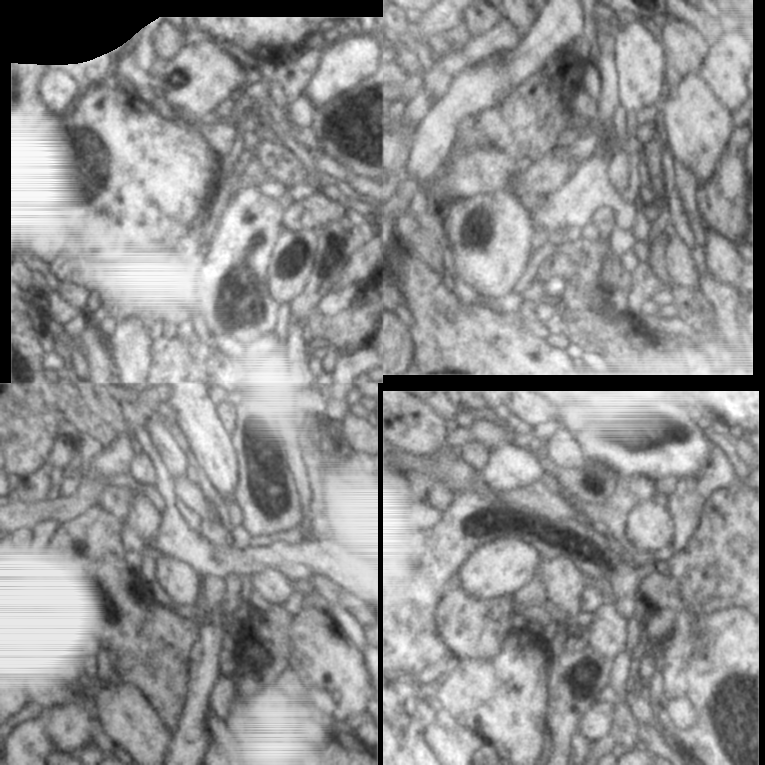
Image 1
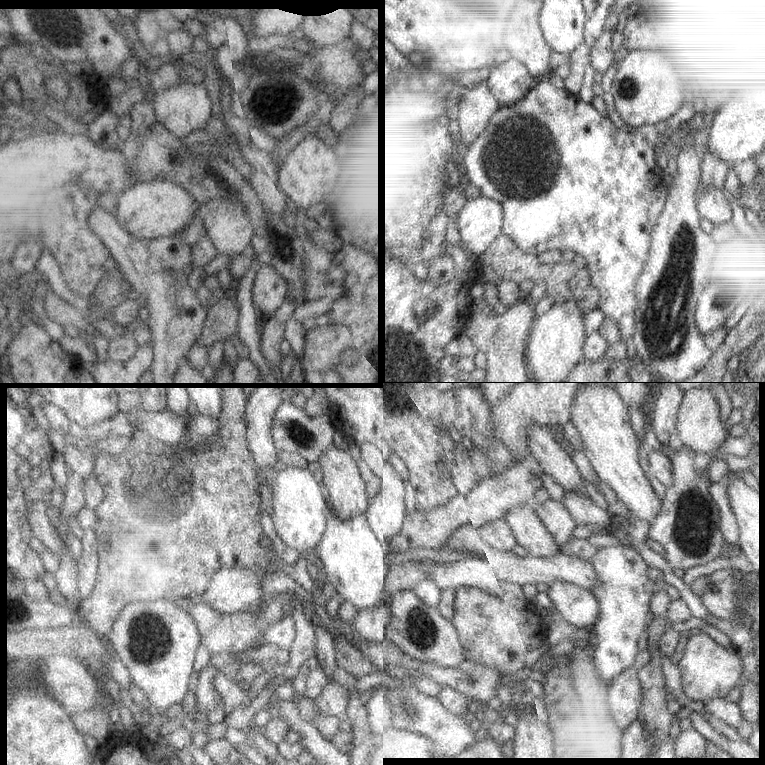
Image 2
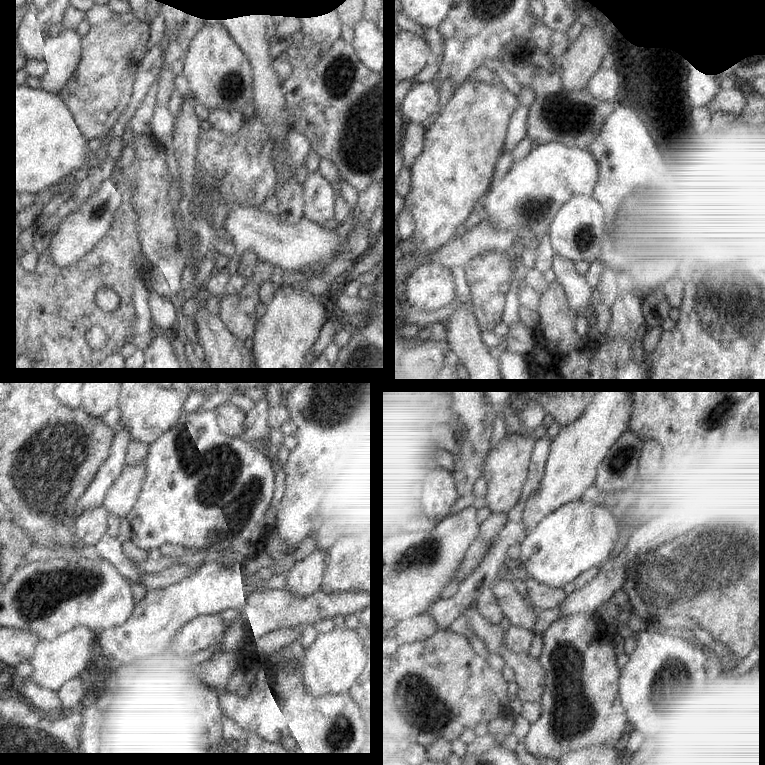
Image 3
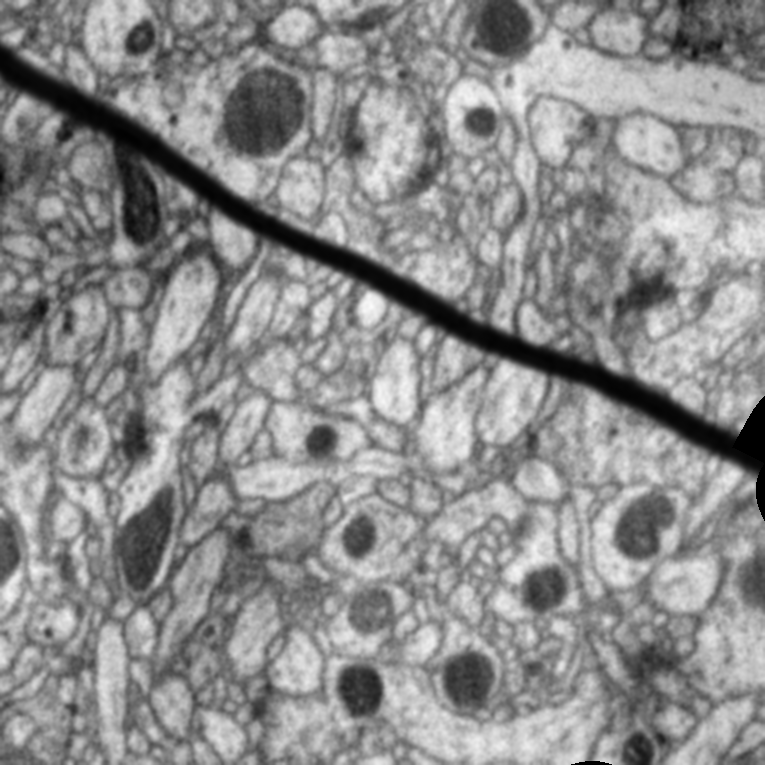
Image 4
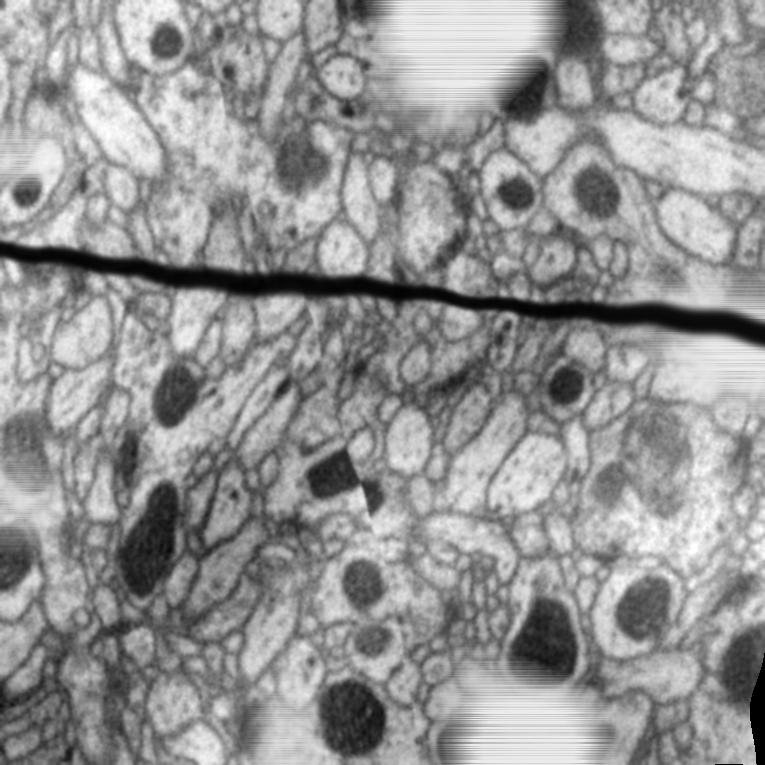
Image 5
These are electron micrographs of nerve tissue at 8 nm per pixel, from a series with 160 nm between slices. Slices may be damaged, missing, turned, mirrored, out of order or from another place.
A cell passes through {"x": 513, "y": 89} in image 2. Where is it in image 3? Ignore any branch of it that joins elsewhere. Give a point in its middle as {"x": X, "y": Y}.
{"x": 418, "y": 104}

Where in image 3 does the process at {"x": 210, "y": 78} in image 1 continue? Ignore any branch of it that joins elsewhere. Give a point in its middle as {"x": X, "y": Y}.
{"x": 219, "y": 78}

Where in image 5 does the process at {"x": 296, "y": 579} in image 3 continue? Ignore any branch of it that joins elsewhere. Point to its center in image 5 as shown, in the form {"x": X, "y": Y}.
{"x": 217, "y": 571}

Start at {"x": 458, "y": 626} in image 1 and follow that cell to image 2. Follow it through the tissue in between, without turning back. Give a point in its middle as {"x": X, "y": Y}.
{"x": 158, "y": 271}

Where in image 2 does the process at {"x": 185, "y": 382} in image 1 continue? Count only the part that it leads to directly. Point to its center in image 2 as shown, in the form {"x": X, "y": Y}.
{"x": 549, "y": 403}

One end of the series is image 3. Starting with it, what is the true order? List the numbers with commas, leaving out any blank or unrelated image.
3, 5, 4, 2, 1

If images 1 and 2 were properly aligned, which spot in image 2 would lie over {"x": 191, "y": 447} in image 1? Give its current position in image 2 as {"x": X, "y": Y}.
{"x": 607, "y": 490}

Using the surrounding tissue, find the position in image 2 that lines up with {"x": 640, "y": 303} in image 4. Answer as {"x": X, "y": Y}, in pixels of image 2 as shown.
{"x": 132, "y": 361}

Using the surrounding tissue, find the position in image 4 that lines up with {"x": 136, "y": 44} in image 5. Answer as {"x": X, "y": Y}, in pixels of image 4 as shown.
{"x": 96, "y": 44}

